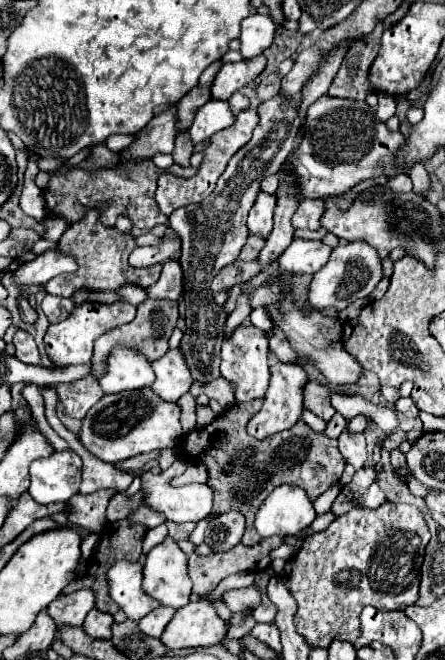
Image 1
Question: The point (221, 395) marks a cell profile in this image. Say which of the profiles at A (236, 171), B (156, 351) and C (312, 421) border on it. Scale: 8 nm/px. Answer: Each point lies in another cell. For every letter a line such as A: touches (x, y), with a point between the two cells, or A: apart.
A: touches (207, 383)
B: apart
C: apart

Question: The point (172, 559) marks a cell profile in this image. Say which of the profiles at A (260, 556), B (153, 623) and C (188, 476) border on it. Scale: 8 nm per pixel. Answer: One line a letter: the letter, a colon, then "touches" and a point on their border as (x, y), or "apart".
A: touches (188, 575)
B: touches (167, 606)
C: apart

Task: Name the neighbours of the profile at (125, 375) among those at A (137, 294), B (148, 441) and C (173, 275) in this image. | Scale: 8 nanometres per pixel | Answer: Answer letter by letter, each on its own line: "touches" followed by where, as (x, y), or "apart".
A: apart
B: touches (126, 390)
C: apart

